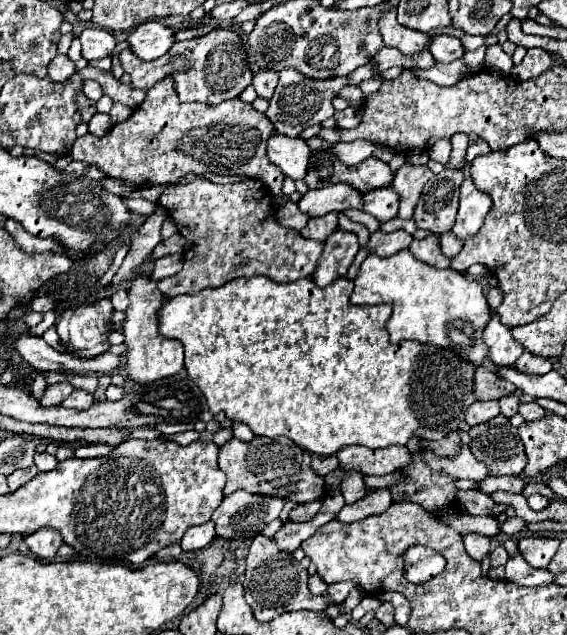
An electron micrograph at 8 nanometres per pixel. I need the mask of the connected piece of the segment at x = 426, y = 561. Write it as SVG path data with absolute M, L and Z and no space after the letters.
M412 546L408 548L404 556L404 576L414 582L428 582L436 574L442 572L442 560L440 554L434 554L430 548L424 546Z

